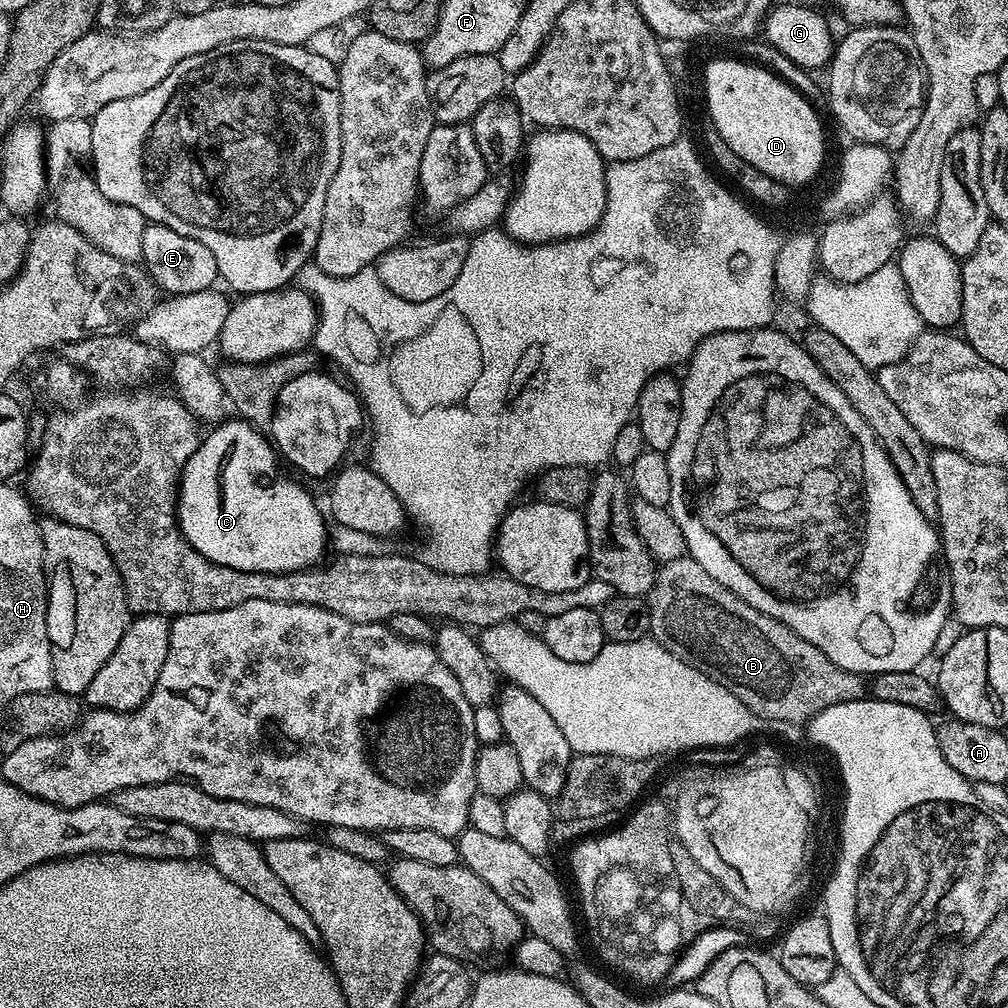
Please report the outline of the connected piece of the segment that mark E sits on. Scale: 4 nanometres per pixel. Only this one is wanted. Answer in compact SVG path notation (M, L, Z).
M145 223L142 230L143 267L161 293L181 296L194 294L198 290L206 290L217 283L220 271L216 265L214 254L202 246L194 238L186 238L186 234L178 234L178 230L170 230L161 224Z

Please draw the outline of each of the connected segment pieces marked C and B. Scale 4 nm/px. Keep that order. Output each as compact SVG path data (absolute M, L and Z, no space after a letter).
M239 418L225 419L210 432L180 471L176 518L186 542L202 558L243 572L297 572L317 567L325 559L324 547L327 549L330 544L330 532L324 529L325 513L322 508L320 513L302 485L280 473L282 464L269 439Z
M687 554L657 571L646 599L650 610L651 639L670 650L674 658L682 658L682 662L706 674L706 678L714 678L718 686L726 686L738 702L766 721L776 719L803 725L830 706L865 699L866 680L861 673L834 666L818 646L806 642L806 638L794 634L794 630L782 622L754 610L754 606L726 590L722 582L710 578L710 574L706 574L706 570L702 570L702 566Z

